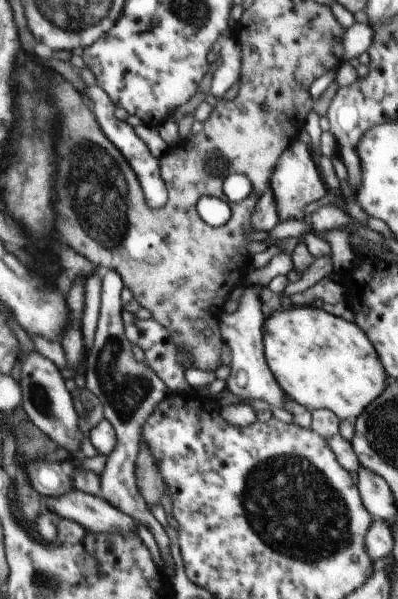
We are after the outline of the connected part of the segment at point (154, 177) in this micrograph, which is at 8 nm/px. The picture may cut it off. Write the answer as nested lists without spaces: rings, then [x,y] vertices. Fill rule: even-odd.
[[[98,85],[86,87],[86,96],[92,102],[92,112],[96,122],[100,125],[104,136],[114,145],[114,148],[120,152],[126,162],[132,168],[139,182],[140,194],[143,195],[145,203],[151,209],[160,208],[167,201],[167,189],[159,173],[159,159],[152,157],[144,142],[136,136],[134,130],[126,122],[117,120],[114,115],[114,105],[108,95]]]

